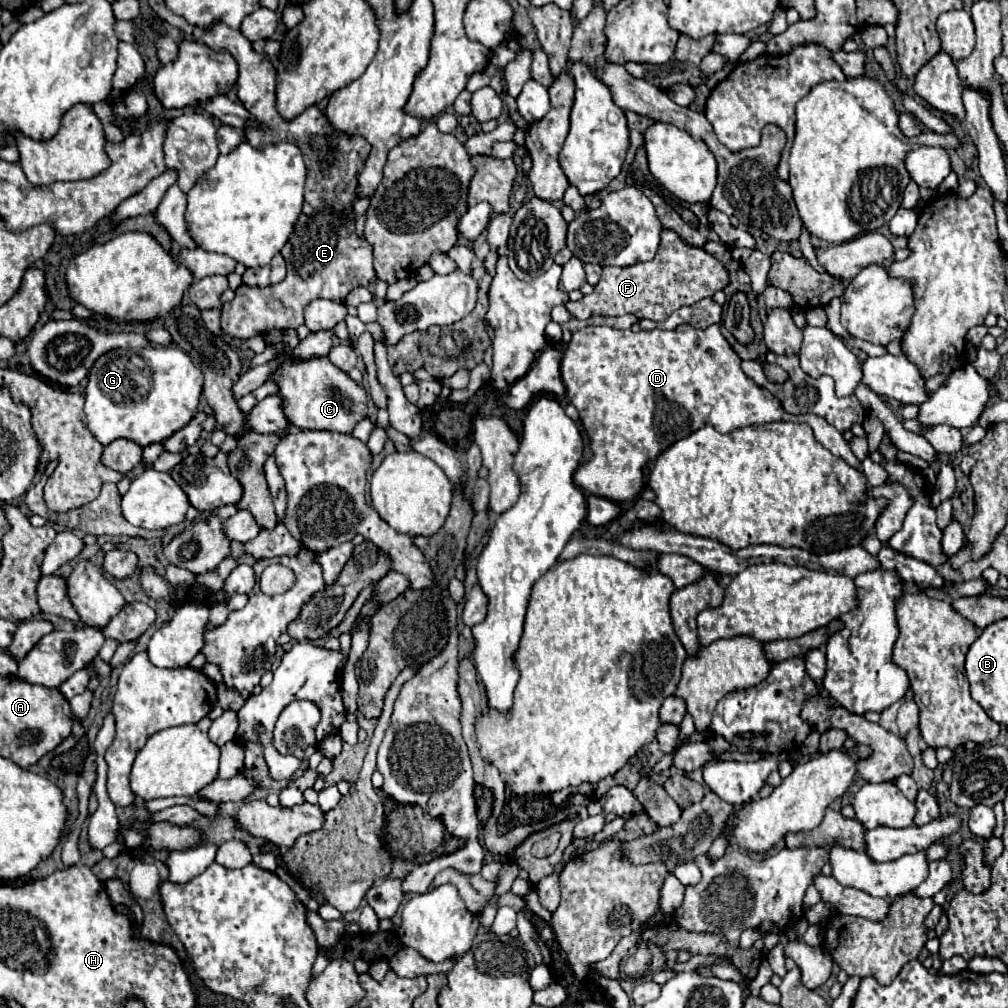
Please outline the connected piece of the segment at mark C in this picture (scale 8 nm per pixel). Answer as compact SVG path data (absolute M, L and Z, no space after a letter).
M288 352L276 356L278 368L272 374L272 382L278 386L282 398L282 410L290 424L302 430L330 430L350 434L356 422L366 418L366 392L346 372L336 368L328 358L298 360Z

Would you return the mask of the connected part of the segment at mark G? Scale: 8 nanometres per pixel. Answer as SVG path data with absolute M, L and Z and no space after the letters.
M174 344L140 348L140 350L110 350L108 354L100 356L94 362L88 374L88 384L84 394L86 426L102 444L110 444L118 438L132 440L142 448L160 442L164 438L170 438L176 430L184 428L194 418L202 394L202 380L204 380L202 372L192 364L188 354Z

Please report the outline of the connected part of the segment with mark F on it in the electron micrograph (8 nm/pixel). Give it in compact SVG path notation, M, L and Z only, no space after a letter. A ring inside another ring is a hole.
M662 230L660 248L654 260L632 264L626 268L608 266L602 272L598 288L590 296L578 302L568 302L568 312L578 320L588 320L590 316L624 316L634 314L638 320L664 320L674 310L682 306L692 306L702 298L714 296L716 290L728 286L728 270L714 256L704 252L704 248L694 248L680 240L672 230Z

